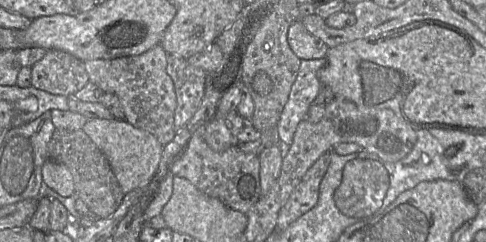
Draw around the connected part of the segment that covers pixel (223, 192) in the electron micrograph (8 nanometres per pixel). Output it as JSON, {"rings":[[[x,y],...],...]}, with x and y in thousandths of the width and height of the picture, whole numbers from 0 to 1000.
{"rings":[[[416,550],[393,562],[348,711],[389,744],[416,798],[447,818],[467,855],[504,888],[537,814],[531,645],[496,624],[492,599],[444,628],[428,603]]]}

